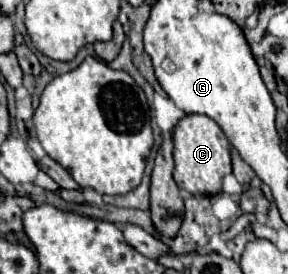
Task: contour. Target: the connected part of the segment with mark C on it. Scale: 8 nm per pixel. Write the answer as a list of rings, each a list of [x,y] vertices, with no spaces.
[[[184,115],[174,127],[174,181],[180,189],[196,195],[218,195],[222,177],[232,171],[230,141],[216,121],[206,115]]]

